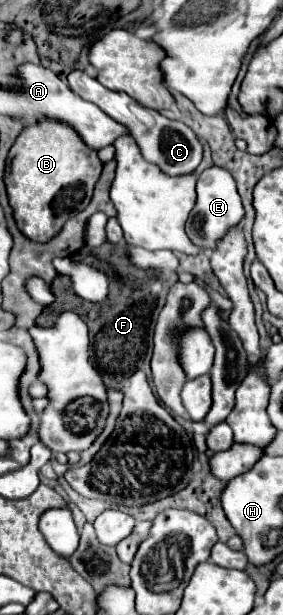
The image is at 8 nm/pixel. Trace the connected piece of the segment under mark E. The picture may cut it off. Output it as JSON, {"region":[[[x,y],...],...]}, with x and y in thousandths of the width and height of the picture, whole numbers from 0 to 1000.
{"region":[[[749,270],[700,286],[693,315],[700,315],[700,325],[657,361],[657,380],[671,384],[671,390],[693,400],[707,400],[721,407],[749,407],[763,400],[763,390],[784,387],[784,380],[813,367],[827,367],[827,361],[848,361],[862,354],[862,338],[855,338],[841,312],[834,312],[834,296],[827,296],[820,283],[806,276],[784,276],[777,270]]]}

